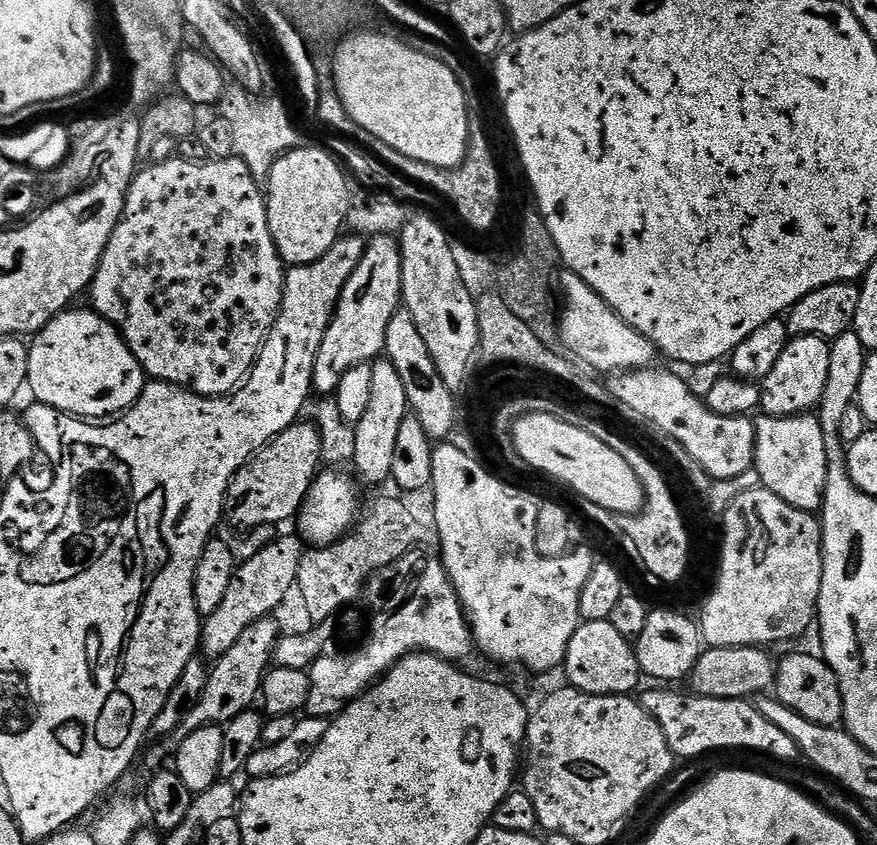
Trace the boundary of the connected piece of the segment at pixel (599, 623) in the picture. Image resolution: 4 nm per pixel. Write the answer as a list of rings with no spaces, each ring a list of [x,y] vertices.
[[[585,620],[577,626],[574,630],[574,638],[570,638],[570,646],[564,655],[562,672],[568,675],[567,683],[571,687],[591,696],[627,696],[635,693],[635,688],[639,686],[640,680],[642,681],[633,641],[623,637],[610,620]]]

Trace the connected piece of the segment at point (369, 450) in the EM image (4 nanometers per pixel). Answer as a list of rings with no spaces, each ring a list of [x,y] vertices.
[[[387,358],[377,359],[372,364],[370,402],[366,405],[366,414],[362,414],[362,418],[354,426],[357,437],[351,463],[356,466],[355,475],[365,485],[380,484],[383,480],[391,481],[394,445],[398,442],[398,426],[402,426],[402,418],[409,414],[406,389],[402,387],[402,378],[398,378],[398,370],[394,370],[394,366]]]

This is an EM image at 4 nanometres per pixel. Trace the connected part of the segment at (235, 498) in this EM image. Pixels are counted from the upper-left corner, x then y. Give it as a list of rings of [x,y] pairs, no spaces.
[[[297,422],[292,424],[282,434],[278,434],[265,448],[260,449],[252,459],[248,460],[237,470],[228,487],[228,497],[224,500],[225,521],[229,520],[236,528],[264,528],[267,524],[280,524],[299,513],[304,498],[313,480],[322,468],[320,429],[315,423]]]

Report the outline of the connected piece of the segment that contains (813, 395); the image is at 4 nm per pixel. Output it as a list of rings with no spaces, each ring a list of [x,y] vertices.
[[[797,336],[789,339],[782,358],[770,370],[760,388],[760,408],[769,416],[799,416],[808,414],[819,405],[826,382],[830,378],[832,345],[817,336]]]

